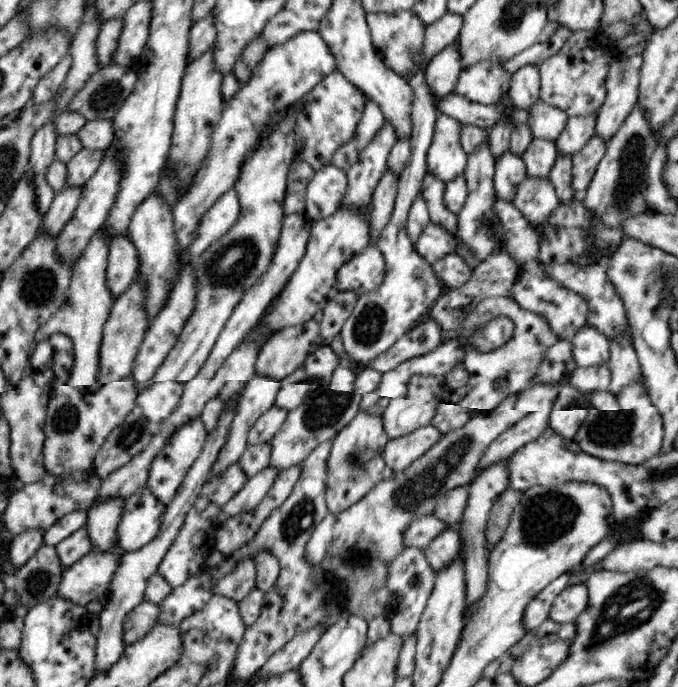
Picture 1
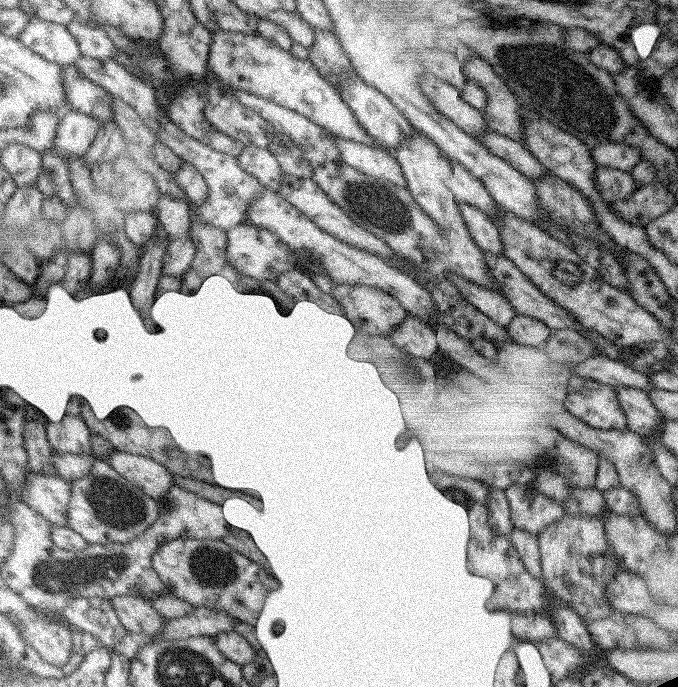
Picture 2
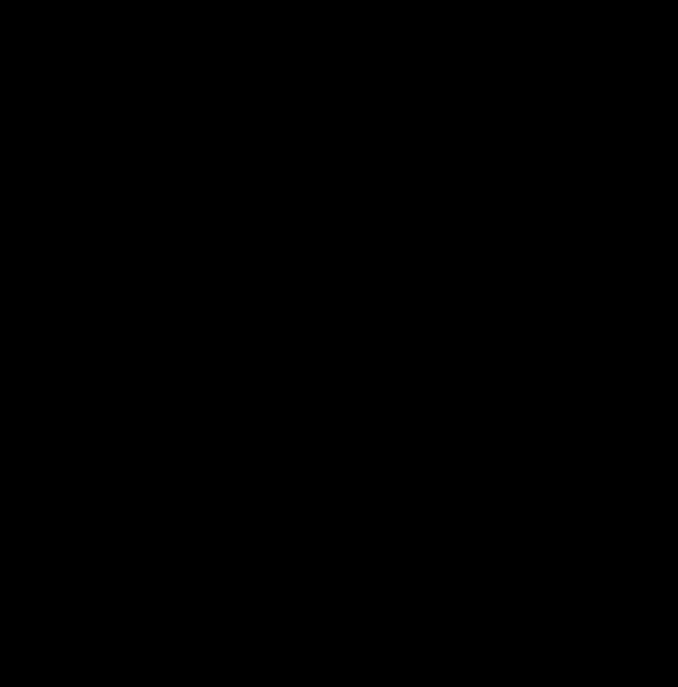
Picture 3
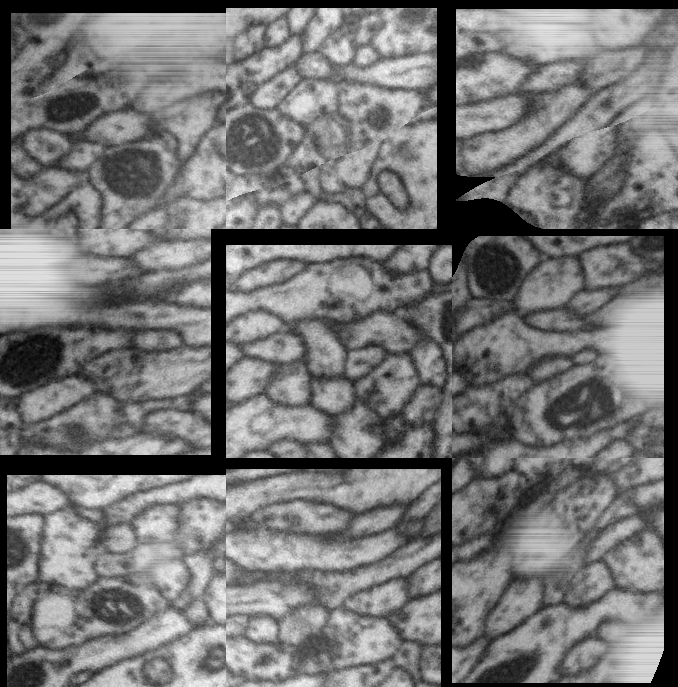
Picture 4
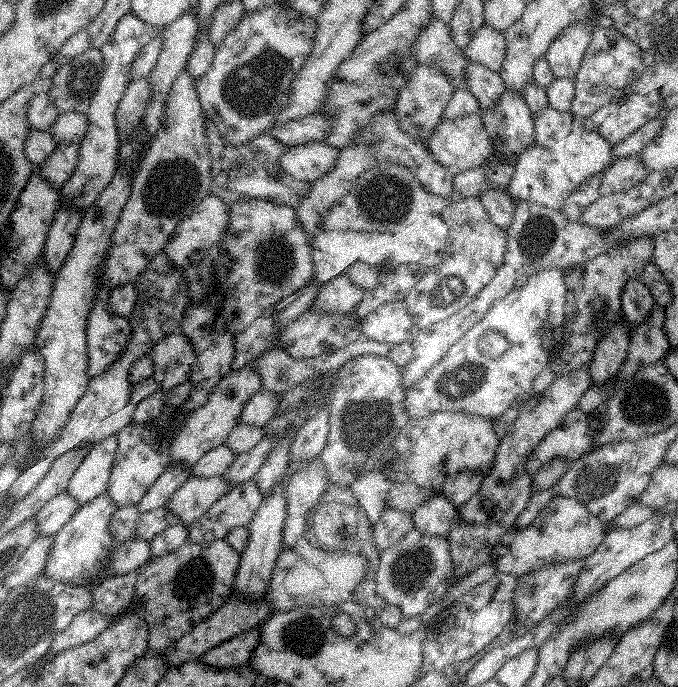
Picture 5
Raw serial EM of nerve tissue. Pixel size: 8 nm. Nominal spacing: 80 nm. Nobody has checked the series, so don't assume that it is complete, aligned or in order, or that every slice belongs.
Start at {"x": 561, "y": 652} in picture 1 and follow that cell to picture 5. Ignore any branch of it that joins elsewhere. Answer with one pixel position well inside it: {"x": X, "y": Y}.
{"x": 518, "y": 672}

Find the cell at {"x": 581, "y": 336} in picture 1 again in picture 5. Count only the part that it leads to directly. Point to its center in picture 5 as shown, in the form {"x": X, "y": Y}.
{"x": 638, "y": 299}

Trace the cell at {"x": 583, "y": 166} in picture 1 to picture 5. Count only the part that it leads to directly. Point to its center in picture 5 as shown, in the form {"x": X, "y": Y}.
{"x": 625, "y": 174}

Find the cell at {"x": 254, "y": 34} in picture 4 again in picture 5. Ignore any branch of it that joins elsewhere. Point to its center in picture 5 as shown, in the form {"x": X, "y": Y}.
{"x": 261, "y": 409}

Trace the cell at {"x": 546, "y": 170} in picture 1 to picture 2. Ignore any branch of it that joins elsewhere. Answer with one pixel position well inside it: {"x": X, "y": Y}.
{"x": 44, "y": 240}

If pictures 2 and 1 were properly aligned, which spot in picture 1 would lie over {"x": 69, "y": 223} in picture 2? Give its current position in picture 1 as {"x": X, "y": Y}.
{"x": 510, "y": 149}

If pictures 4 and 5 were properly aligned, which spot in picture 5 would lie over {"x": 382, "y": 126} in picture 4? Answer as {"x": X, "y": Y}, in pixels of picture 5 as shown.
{"x": 311, "y": 582}

